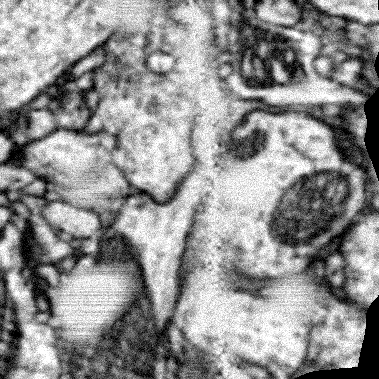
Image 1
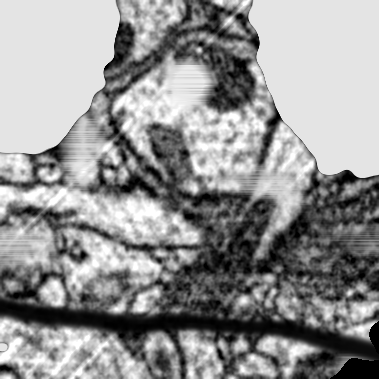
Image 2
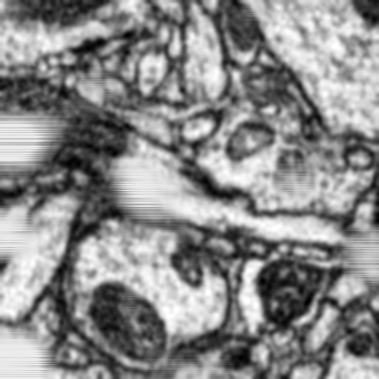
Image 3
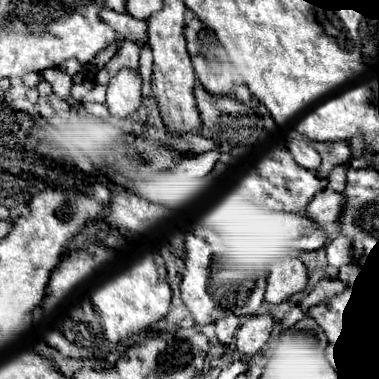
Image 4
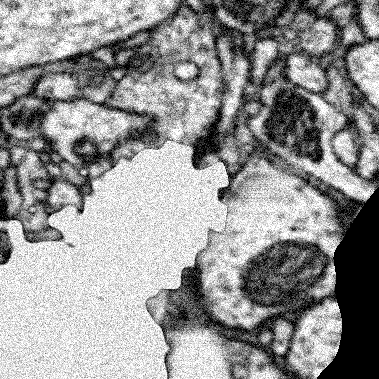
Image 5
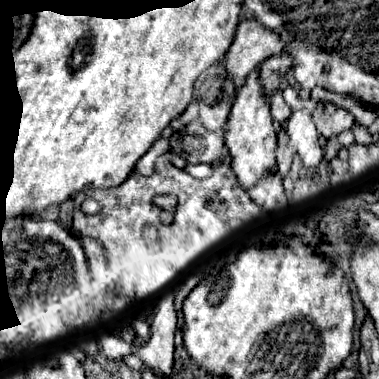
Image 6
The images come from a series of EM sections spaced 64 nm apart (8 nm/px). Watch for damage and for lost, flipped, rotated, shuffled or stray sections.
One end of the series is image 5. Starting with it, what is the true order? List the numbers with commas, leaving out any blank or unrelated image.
5, 1, 6, 3, 4, 2

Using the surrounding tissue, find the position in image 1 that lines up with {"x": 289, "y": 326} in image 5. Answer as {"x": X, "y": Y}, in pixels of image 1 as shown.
{"x": 338, "y": 252}

